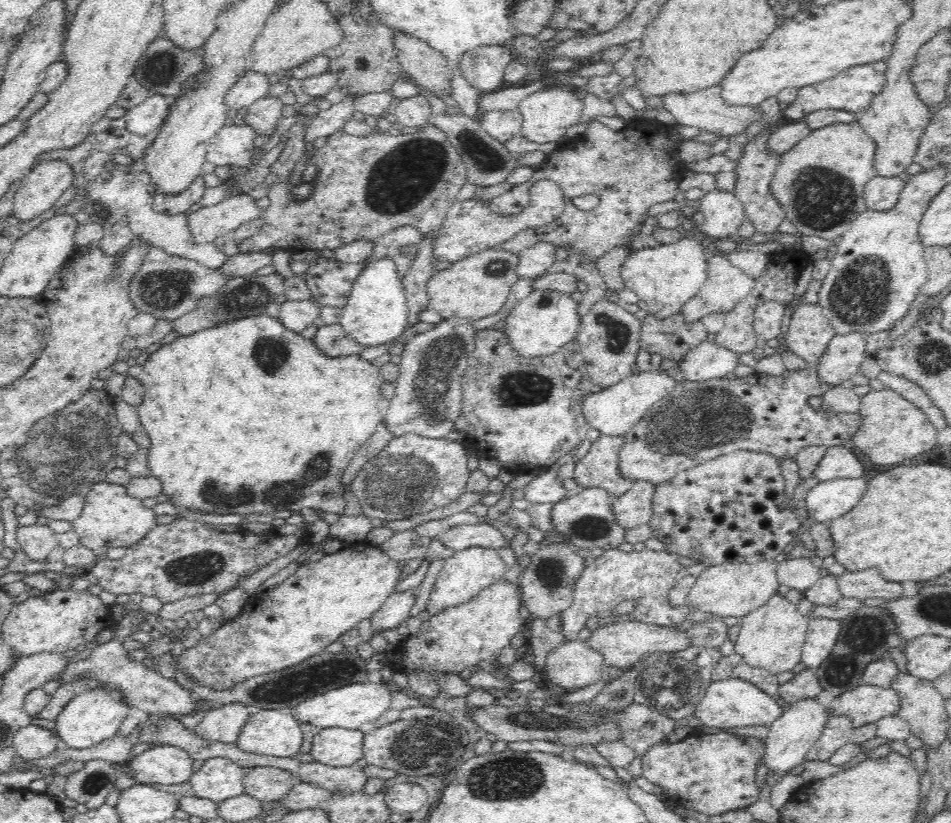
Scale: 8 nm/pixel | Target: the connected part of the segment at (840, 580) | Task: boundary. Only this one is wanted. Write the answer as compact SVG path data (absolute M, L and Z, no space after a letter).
M878 568L858 572L847 570L842 576L837 577L837 583L842 596L846 598L876 598L890 601L900 598L903 593L902 583L886 580Z

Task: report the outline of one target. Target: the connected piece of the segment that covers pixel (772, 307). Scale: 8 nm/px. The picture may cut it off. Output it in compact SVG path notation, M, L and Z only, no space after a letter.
M772 300L760 304L754 310L753 330L756 337L762 341L776 339L782 330L782 318L784 318L785 305Z

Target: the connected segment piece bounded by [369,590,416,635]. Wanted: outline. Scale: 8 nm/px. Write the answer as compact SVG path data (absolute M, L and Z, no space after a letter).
M412 590L406 592L394 592L386 599L386 602L369 618L370 633L378 635L382 630L397 628L409 618L410 608L414 606L416 597Z

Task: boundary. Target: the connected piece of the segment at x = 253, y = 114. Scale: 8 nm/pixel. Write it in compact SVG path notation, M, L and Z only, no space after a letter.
M268 95L256 100L247 108L245 122L256 129L256 136L261 134L270 138L274 134L276 126L284 118L281 115L281 109L279 97Z

